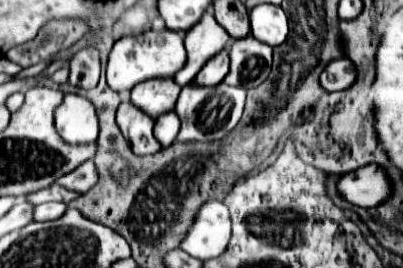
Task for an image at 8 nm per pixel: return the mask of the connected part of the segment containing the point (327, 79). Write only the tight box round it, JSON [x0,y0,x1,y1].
[320,57,356,91]

